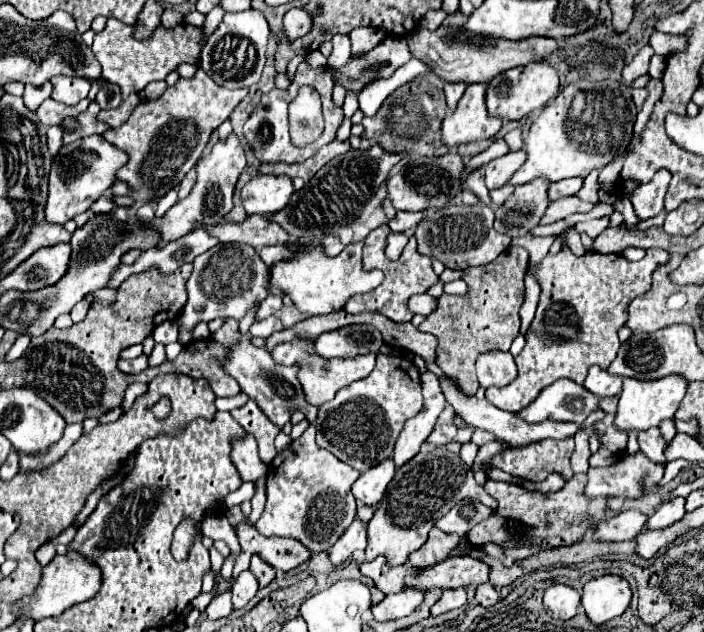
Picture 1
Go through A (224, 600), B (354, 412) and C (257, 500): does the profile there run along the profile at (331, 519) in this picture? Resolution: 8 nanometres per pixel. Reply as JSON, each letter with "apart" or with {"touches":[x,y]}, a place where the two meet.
{"A":"apart","B":{"touches":[332,453]},"C":{"touches":[264,501]}}

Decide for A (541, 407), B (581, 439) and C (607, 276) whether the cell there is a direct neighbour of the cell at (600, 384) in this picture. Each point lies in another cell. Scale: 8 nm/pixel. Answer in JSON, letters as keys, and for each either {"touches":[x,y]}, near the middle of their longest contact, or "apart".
{"A":{"touches":[591,392]},"B":"apart","C":{"touches":[589,368]}}

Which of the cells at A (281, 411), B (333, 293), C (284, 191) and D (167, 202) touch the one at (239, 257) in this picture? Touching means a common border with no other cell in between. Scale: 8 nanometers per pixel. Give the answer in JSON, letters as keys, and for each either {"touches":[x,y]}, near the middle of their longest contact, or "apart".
{"A":{"touches":[231,317]},"B":{"touches":[269,277]},"C":"apart","D":"apart"}

